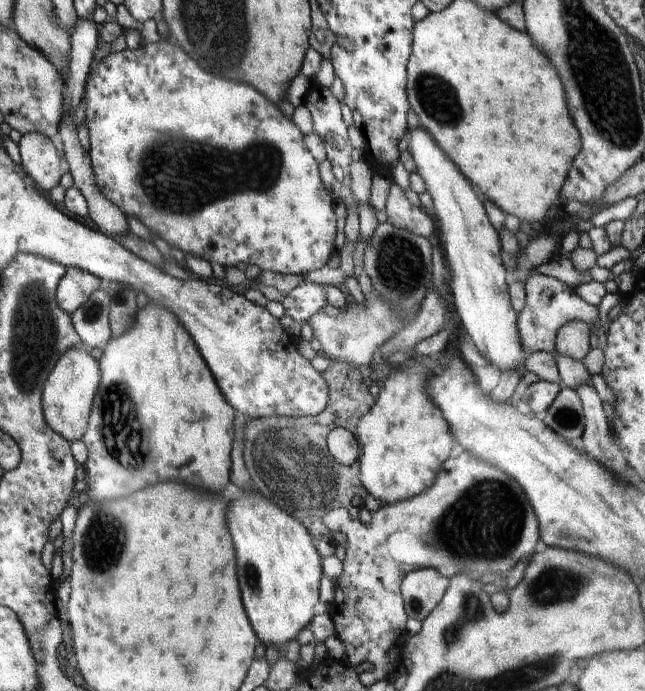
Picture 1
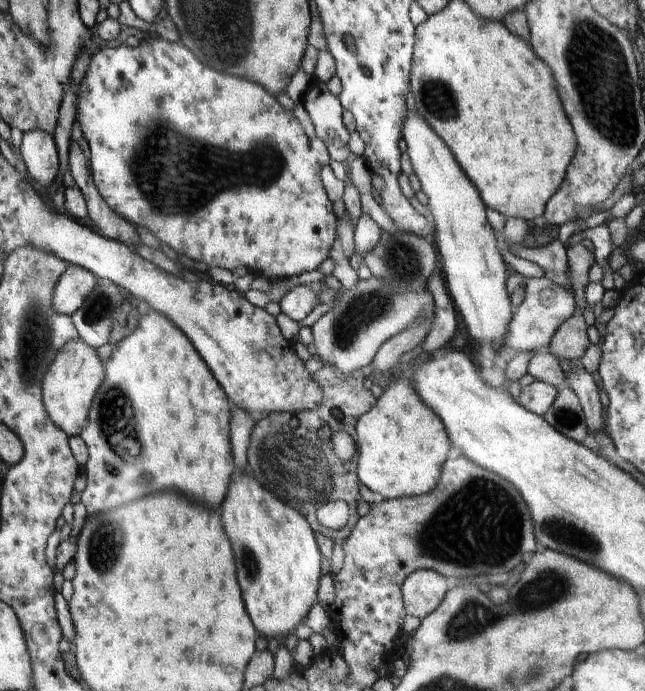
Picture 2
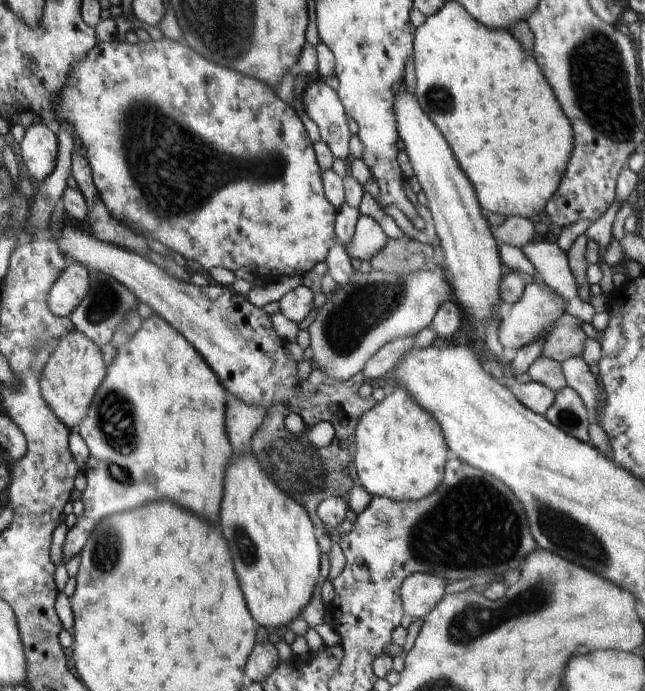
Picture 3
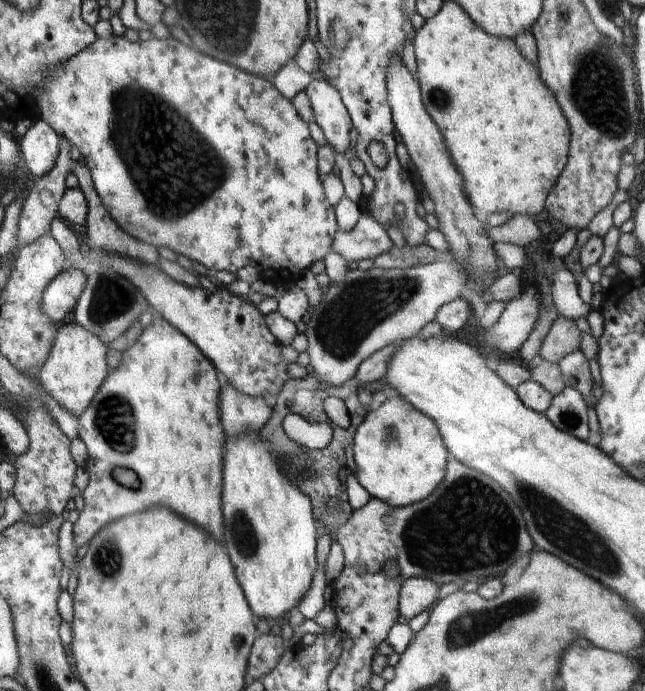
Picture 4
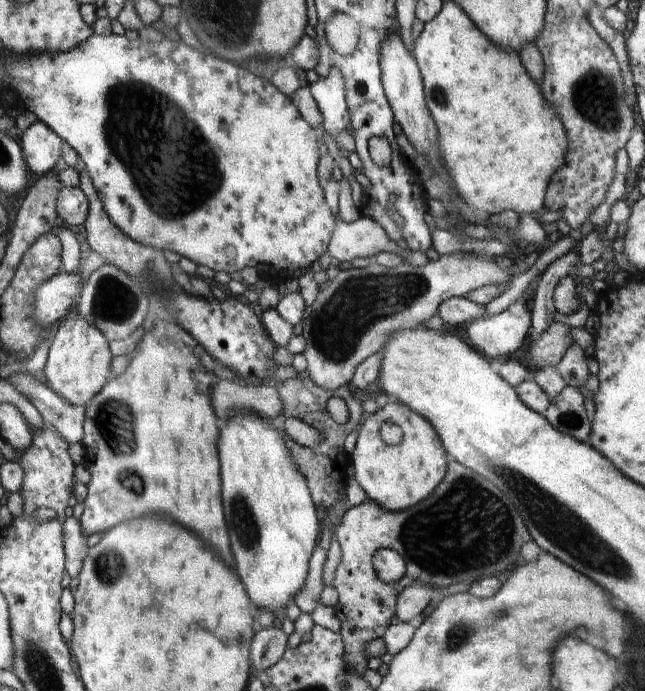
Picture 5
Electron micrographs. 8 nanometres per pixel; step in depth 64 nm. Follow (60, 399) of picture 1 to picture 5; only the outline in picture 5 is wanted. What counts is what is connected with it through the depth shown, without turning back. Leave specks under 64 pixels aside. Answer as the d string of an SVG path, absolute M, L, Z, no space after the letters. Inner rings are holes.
M76 310L58 329L55 339L51 342L48 361L42 372L45 373L47 384L60 396L72 404L86 407L114 377L113 355L111 341L108 340L108 337L94 322L88 322L80 311Z

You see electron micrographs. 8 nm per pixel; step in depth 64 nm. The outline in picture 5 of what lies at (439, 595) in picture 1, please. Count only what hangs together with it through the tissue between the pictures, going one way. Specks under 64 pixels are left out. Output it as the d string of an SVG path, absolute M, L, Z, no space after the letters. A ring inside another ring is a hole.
M416 581L404 588L399 596L397 617L403 623L414 623L421 612L430 604L433 586Z

